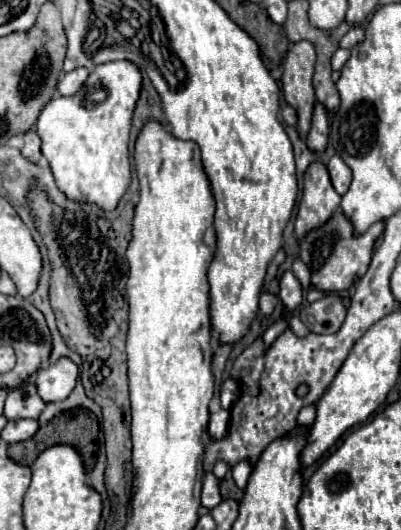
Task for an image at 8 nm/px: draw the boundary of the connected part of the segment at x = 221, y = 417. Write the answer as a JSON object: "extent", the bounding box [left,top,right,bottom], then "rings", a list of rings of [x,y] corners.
{"extent":[210,409,230,439],"rings":[[[220,409],[218,413],[210,415],[210,439],[224,439],[228,435],[228,423],[230,423],[230,411]]]}

